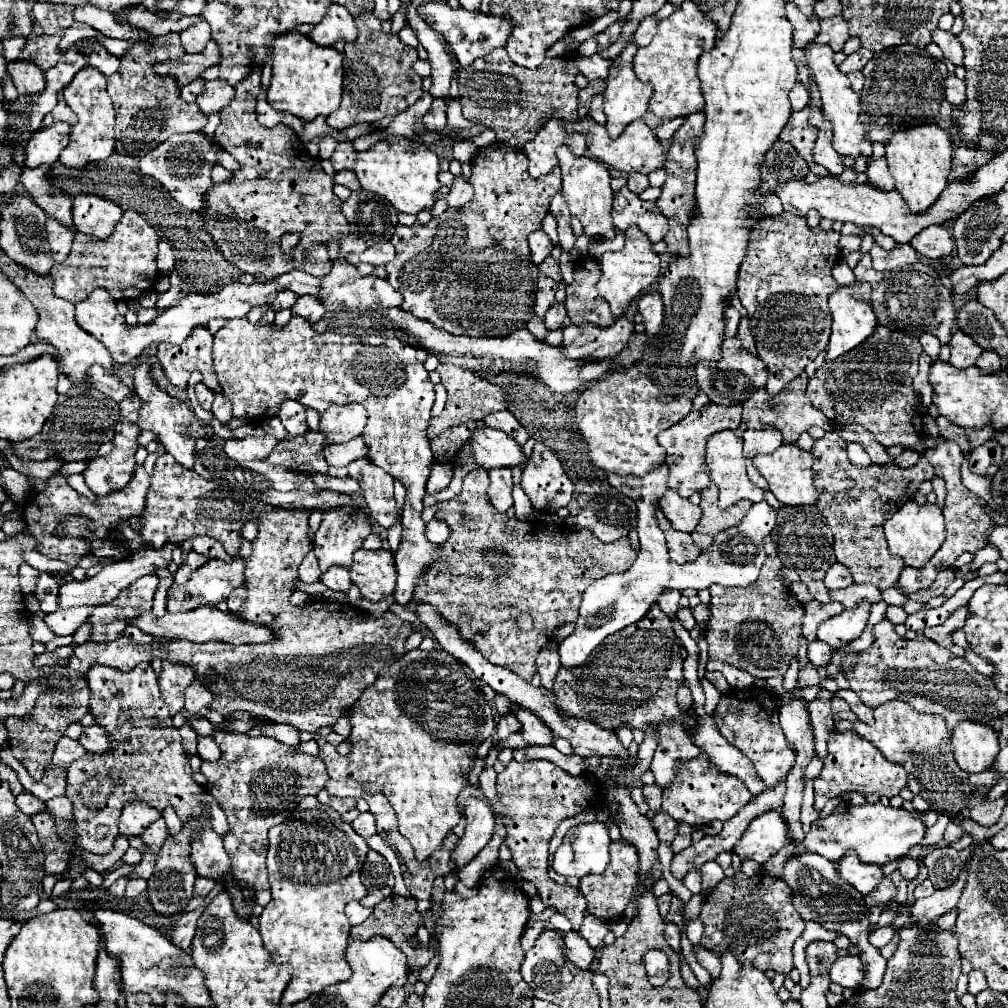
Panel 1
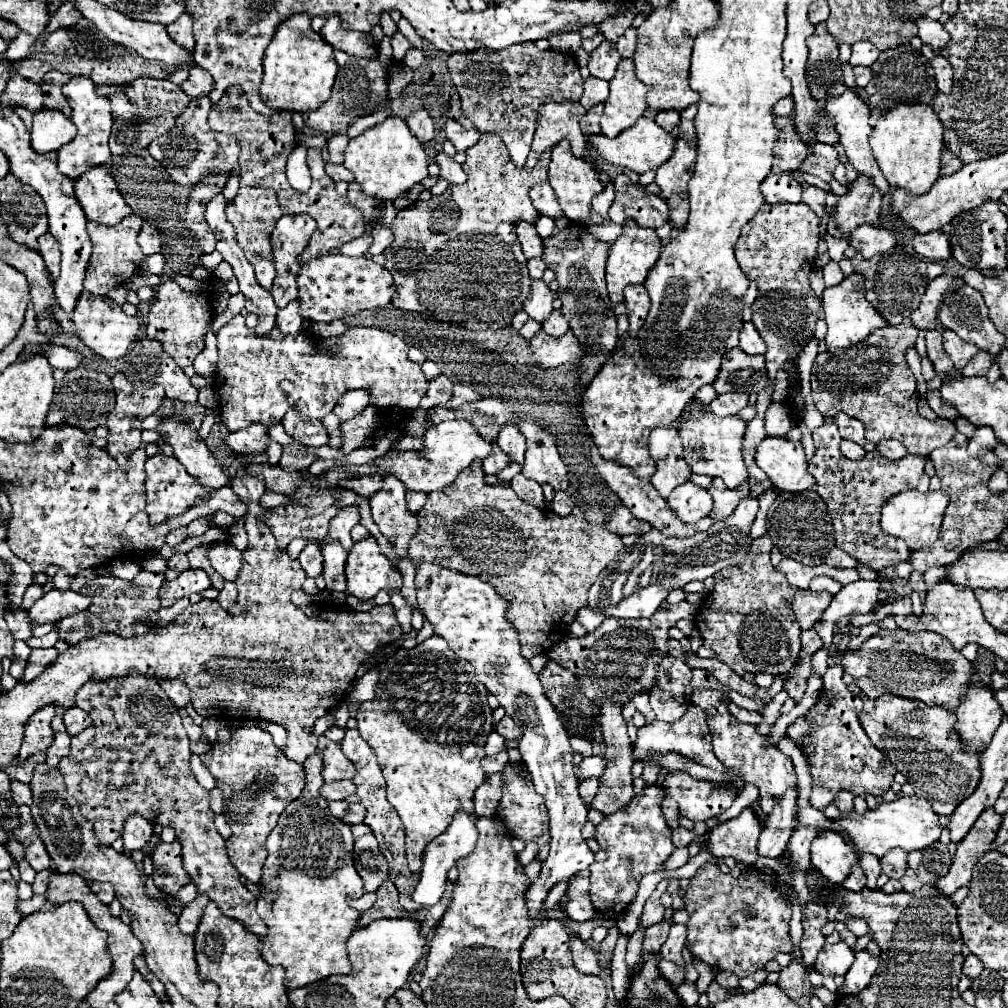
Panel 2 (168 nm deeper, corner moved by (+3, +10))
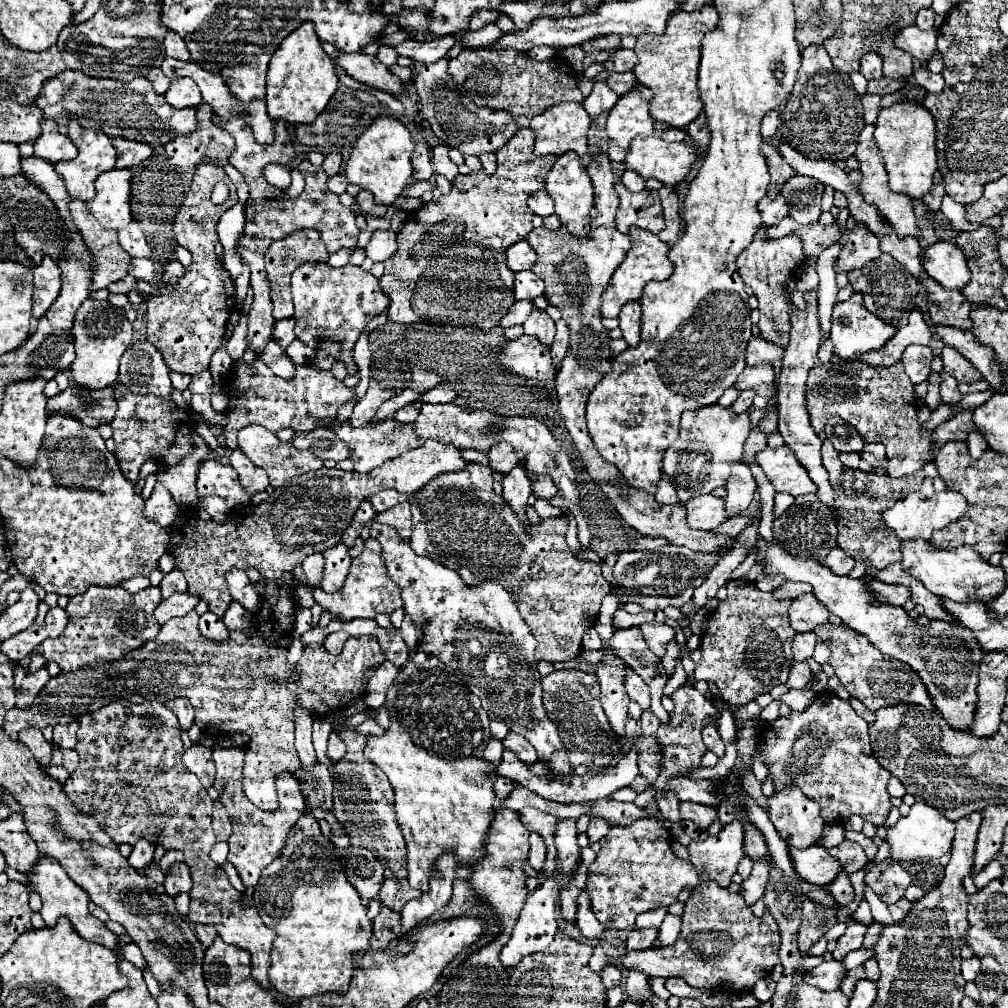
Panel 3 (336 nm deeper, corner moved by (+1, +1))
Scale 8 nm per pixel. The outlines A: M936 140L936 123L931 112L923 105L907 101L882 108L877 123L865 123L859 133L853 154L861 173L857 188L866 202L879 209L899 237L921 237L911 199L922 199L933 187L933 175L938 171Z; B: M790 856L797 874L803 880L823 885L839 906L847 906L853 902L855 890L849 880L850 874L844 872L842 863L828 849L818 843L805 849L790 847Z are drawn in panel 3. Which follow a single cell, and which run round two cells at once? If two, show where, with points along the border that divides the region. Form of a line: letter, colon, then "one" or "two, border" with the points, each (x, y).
A: two, border (874, 125), (875, 148), (886, 171), (888, 187), (910, 199)
B: two, border (843, 870), (829, 884), (824, 886)

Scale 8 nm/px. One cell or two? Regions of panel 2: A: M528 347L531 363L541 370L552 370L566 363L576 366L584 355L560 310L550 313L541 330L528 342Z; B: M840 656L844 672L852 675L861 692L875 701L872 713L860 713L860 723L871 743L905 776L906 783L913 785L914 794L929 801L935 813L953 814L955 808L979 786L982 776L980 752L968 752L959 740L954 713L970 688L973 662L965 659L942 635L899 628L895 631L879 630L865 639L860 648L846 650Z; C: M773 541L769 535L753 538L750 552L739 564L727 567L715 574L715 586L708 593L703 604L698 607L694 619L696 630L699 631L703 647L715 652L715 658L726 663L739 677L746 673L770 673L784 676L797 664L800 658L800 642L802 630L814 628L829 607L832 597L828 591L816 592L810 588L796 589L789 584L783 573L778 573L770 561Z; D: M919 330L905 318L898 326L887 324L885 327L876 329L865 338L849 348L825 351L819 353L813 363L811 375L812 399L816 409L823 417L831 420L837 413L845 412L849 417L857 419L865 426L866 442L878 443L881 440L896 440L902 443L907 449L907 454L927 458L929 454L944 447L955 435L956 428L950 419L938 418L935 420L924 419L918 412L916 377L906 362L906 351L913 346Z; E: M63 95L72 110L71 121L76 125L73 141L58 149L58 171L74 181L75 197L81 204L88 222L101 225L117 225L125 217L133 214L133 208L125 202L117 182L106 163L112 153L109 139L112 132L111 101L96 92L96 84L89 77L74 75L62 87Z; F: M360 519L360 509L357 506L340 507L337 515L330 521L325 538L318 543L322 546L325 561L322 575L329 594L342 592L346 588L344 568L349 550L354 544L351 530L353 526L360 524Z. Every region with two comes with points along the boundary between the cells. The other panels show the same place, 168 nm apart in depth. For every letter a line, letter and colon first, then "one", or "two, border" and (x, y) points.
A: two, border (542, 328), (551, 336), (556, 337), (569, 331)
B: two, border (874, 700), (881, 694), (890, 693), (922, 700), (926, 704), (941, 706), (953, 712)
C: two, border (796, 589), (791, 602), (791, 610), (801, 630)
D: one
E: two, border (105, 165), (92, 166), (74, 181)
F: two, border (321, 545), (332, 539), (337, 540), (348, 550)

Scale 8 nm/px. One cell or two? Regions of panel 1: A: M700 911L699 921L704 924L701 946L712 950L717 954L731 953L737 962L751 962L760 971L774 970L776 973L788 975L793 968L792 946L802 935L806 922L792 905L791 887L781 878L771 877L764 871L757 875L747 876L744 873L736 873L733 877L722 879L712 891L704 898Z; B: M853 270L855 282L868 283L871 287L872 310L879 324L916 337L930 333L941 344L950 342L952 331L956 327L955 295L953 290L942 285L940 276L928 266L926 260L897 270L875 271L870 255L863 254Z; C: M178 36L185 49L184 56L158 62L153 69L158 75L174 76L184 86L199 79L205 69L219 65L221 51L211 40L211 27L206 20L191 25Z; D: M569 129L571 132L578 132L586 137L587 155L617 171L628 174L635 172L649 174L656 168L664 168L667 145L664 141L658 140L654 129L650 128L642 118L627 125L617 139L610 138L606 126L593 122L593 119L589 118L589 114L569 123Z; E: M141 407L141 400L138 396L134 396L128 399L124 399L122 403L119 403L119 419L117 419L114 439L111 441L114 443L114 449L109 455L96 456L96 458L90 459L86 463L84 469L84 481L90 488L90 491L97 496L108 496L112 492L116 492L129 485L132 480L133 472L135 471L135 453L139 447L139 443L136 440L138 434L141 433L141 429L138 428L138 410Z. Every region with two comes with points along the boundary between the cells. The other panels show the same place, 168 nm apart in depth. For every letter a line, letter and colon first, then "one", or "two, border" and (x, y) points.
A: one
B: one
C: two, border (211, 41), (199, 52), (185, 54)
D: one
E: one

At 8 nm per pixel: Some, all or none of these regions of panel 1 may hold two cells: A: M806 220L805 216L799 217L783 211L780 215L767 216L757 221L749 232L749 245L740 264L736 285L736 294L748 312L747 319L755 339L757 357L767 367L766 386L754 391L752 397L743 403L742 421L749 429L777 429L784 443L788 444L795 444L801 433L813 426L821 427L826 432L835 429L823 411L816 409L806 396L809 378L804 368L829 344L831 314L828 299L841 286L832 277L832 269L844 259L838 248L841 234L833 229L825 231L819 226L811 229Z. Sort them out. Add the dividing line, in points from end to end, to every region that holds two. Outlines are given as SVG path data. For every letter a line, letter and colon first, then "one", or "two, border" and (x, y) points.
A: two, border (803, 372), (775, 395), (771, 395), (765, 389), (766, 386)

